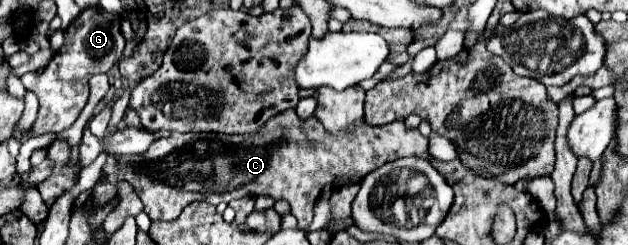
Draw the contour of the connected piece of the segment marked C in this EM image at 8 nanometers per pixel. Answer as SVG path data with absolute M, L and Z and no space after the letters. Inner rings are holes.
M288 109L288 111L284 111L284 113L280 113L280 115L276 115L274 119L270 119L258 133L254 133L254 135L214 135L214 133L172 133L170 137L164 137L164 139L158 139L158 141L154 141L152 145L150 145L150 149L148 151L144 151L144 153L138 153L138 155L112 155L112 157L108 157L108 161L106 161L106 165L104 165L104 169L102 169L102 173L106 175L106 179L112 183L112 185L118 185L118 183L122 183L122 181L128 181L134 189L136 189L136 195L142 199L142 203L144 203L144 213L152 219L152 221L156 221L156 219L162 219L162 221L170 221L170 219L176 219L180 213L182 213L182 209L186 207L186 205L190 205L192 201L206 201L206 203L210 203L210 205L218 205L218 203L230 203L232 199L240 199L240 197L244 197L244 195L270 195L272 199L284 199L284 201L288 201L290 203L290 213L298 219L298 229L308 229L310 227L310 223L312 223L312 219L308 219L308 213L306 211L312 211L314 207L316 207L316 201L318 201L318 197L320 197L320 191L322 191L322 187L328 183L328 185L336 185L336 187L340 187L340 185L350 185L350 183L360 183L368 173L372 173L374 169L378 169L378 167L382 167L384 163L388 163L388 161L394 161L394 159L398 159L398 157L408 157L408 155L416 155L416 157L424 157L424 159L430 159L428 157L428 139L426 137L422 137L416 129L414 131L406 131L406 127L404 127L404 121L394 121L394 123L390 123L390 125L384 125L384 127L370 127L370 125L366 125L364 121L362 123L356 123L354 127L350 127L350 131L346 131L346 135L338 135L338 137L334 137L334 135L328 135L326 131L324 131L324 127L322 127L322 123L318 123L318 119L316 117L310 117L310 119L306 119L306 121L302 121L302 119L298 119L298 115L296 115L296 111L294 109Z

